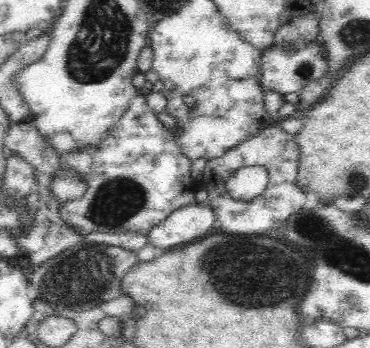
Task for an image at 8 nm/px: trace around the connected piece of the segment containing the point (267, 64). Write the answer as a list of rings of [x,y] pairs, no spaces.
[[[315,39],[313,43],[301,45],[298,49],[290,51],[283,51],[277,45],[265,49],[262,51],[260,66],[262,66],[260,81],[264,90],[274,90],[286,95],[293,92],[299,93],[310,82],[319,80],[327,70],[327,57],[325,57],[323,45]]]

